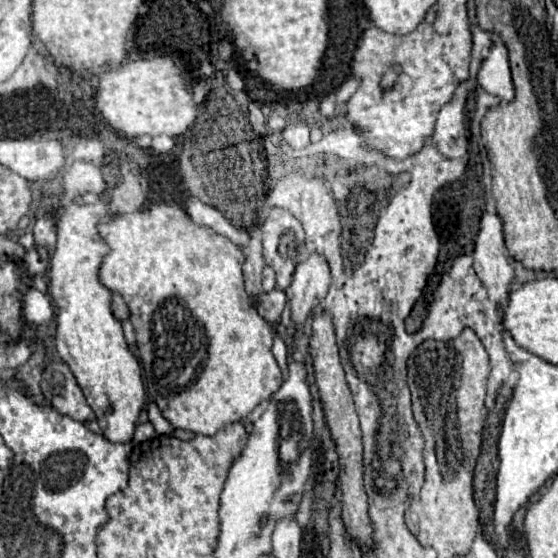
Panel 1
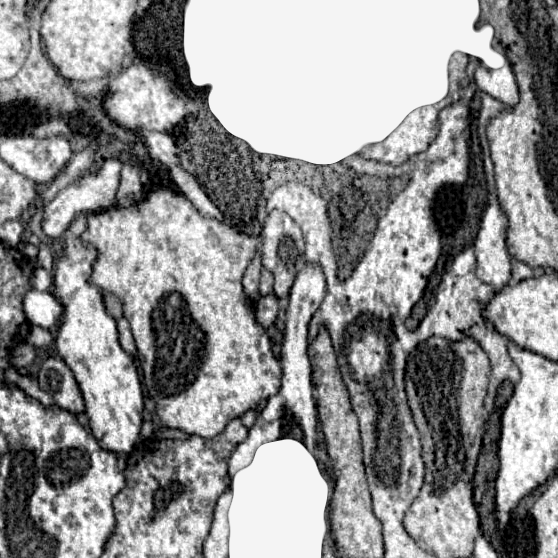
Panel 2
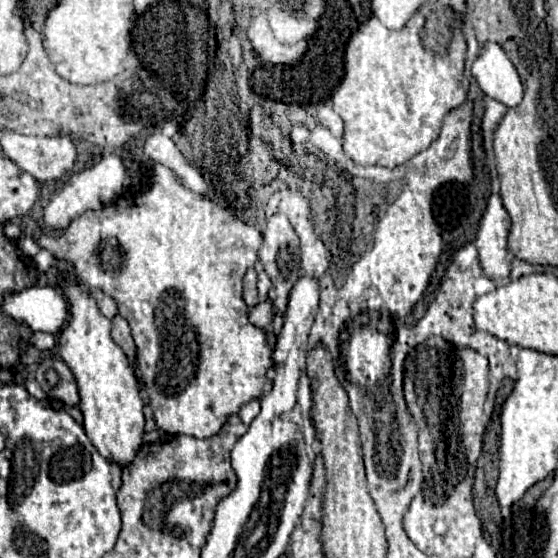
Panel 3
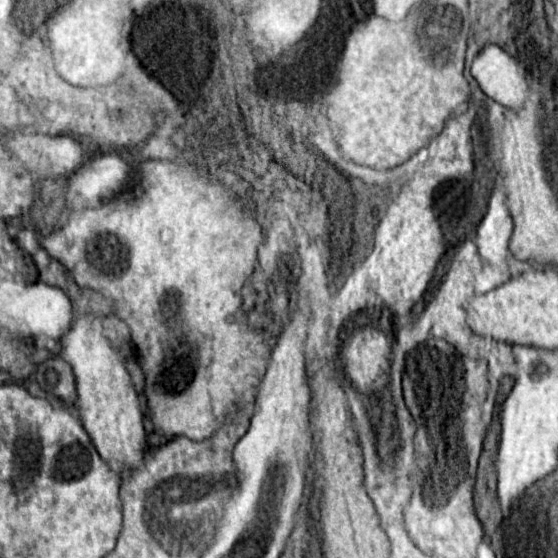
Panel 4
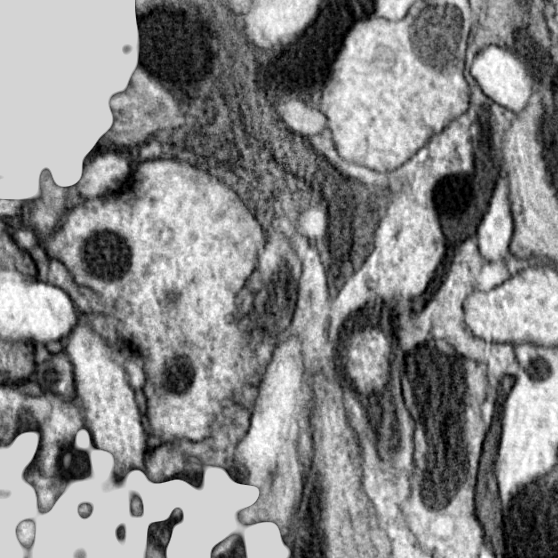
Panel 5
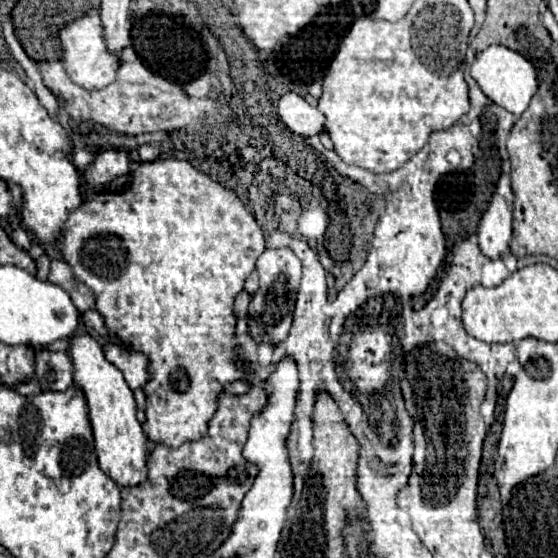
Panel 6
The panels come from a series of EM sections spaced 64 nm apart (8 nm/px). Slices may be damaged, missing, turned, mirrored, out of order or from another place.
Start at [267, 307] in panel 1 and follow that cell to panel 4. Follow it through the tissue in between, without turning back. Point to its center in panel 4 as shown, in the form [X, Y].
[255, 318]

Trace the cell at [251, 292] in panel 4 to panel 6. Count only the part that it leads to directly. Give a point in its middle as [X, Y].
[242, 302]

